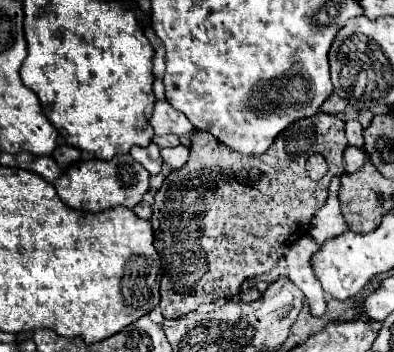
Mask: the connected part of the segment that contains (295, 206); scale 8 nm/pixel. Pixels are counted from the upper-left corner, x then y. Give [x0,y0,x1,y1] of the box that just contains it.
[150,112,346,318]

